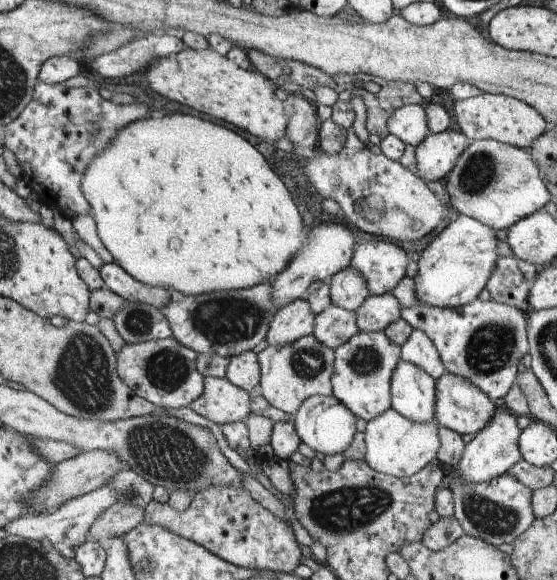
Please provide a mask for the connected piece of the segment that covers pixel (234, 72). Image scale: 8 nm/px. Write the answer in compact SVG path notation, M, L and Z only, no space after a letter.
M187 48L179 54L153 61L145 72L150 87L161 96L233 124L257 138L272 143L288 132L284 102L275 95L274 82L257 70L238 67L211 48L200 51Z

